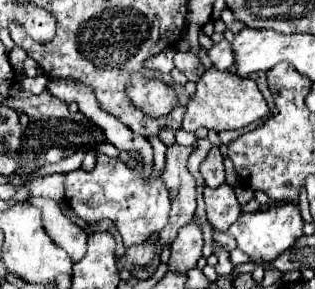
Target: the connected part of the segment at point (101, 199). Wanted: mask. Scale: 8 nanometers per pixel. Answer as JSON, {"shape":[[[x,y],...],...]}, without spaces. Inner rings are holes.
{"shape":[[[99,154],[97,166],[91,172],[73,170],[67,174],[65,198],[85,222],[97,222],[101,218],[113,220],[127,248],[145,242],[147,236],[163,230],[169,222],[171,194],[163,182],[163,176],[153,170],[149,178],[145,178],[141,164],[127,166],[123,160],[107,158],[105,154]]]}

